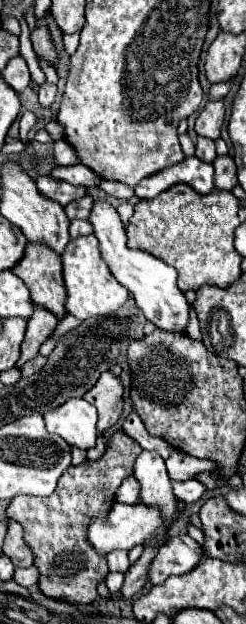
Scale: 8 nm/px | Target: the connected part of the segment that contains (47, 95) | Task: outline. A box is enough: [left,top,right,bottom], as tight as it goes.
[39,82,57,108]

